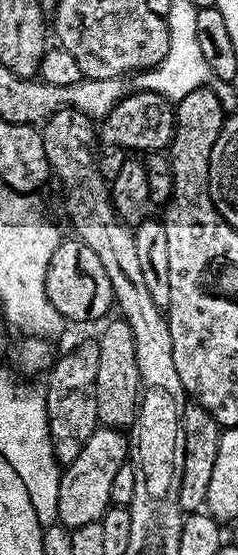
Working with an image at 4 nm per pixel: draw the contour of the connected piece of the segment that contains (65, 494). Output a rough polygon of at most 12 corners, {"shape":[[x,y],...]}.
{"shape":[[100,426],[63,469],[63,527],[103,516],[110,482],[129,456],[128,436]]}

